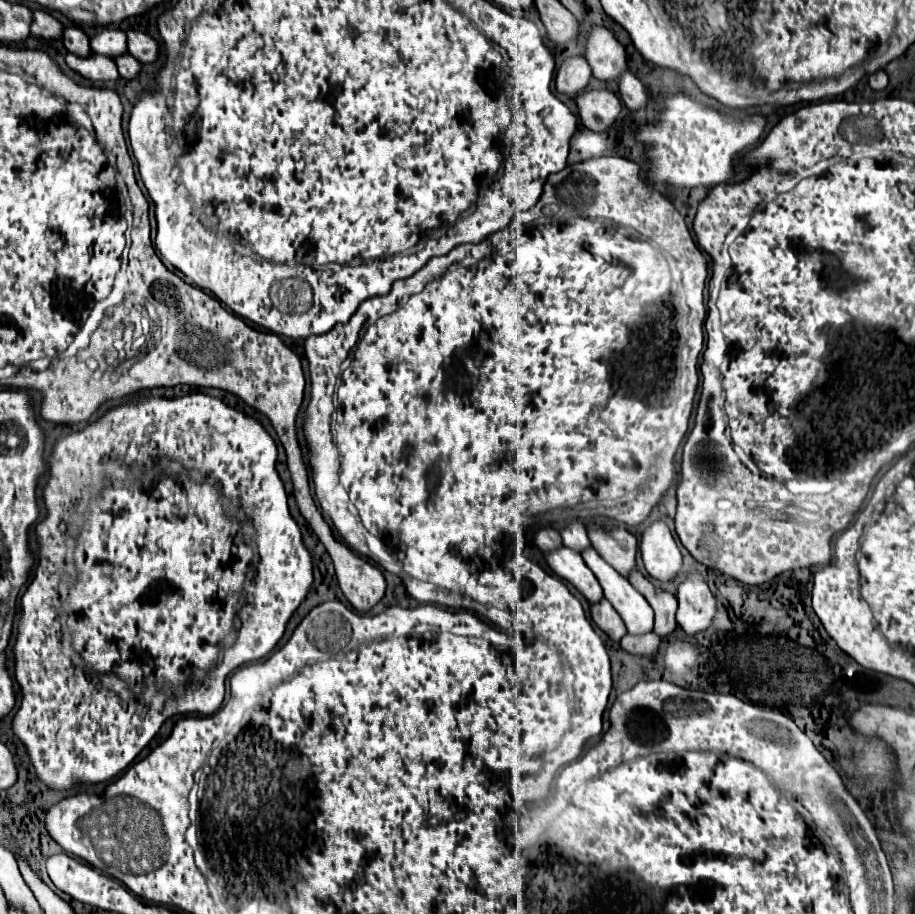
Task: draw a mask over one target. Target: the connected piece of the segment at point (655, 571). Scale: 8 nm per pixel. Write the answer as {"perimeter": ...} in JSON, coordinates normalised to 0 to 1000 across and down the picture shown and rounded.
{"perimeter":[[[717,568],[710,577],[704,579],[699,590],[699,605],[706,625],[717,638],[726,640],[743,629],[745,607],[730,574],[723,568]]]}

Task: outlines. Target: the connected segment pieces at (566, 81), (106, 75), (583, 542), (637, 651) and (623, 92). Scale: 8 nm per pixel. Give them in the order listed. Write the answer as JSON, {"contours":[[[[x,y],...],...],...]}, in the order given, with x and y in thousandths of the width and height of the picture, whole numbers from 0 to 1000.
{"contours":[[[[632,60],[621,62],[608,80],[608,97],[612,102],[630,104],[640,95],[645,82],[647,78],[645,78],[645,71],[638,67],[638,62],[632,62]]],[[[74,58],[72,69],[79,78],[83,78],[101,89],[118,89],[118,86],[131,84],[125,67],[120,67],[120,62],[111,62],[105,58],[101,58],[96,62],[83,62],[81,58]]],[[[623,570],[614,581],[612,581],[612,585],[614,585],[614,594],[619,596],[619,598],[623,598],[623,601],[640,601],[643,596],[645,596],[645,592],[643,592],[643,585],[640,585],[640,577],[638,577],[638,572],[634,572],[634,570]]],[[[715,690],[704,693],[704,695],[689,695],[686,693],[680,697],[678,708],[691,717],[713,717],[713,714],[717,714],[719,704],[721,704],[721,697]]],[[[680,78],[678,80],[678,84],[675,84],[675,102],[678,102],[680,113],[686,119],[699,119],[708,111],[704,93],[689,78]]]]}

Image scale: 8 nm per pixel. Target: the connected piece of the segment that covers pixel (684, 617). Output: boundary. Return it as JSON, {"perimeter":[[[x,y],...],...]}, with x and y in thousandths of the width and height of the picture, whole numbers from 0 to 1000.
{"perimeter":[[[754,623],[748,627],[748,636],[743,636],[739,653],[743,660],[739,679],[752,695],[776,686],[783,673],[783,655],[776,649],[765,625]]]}

